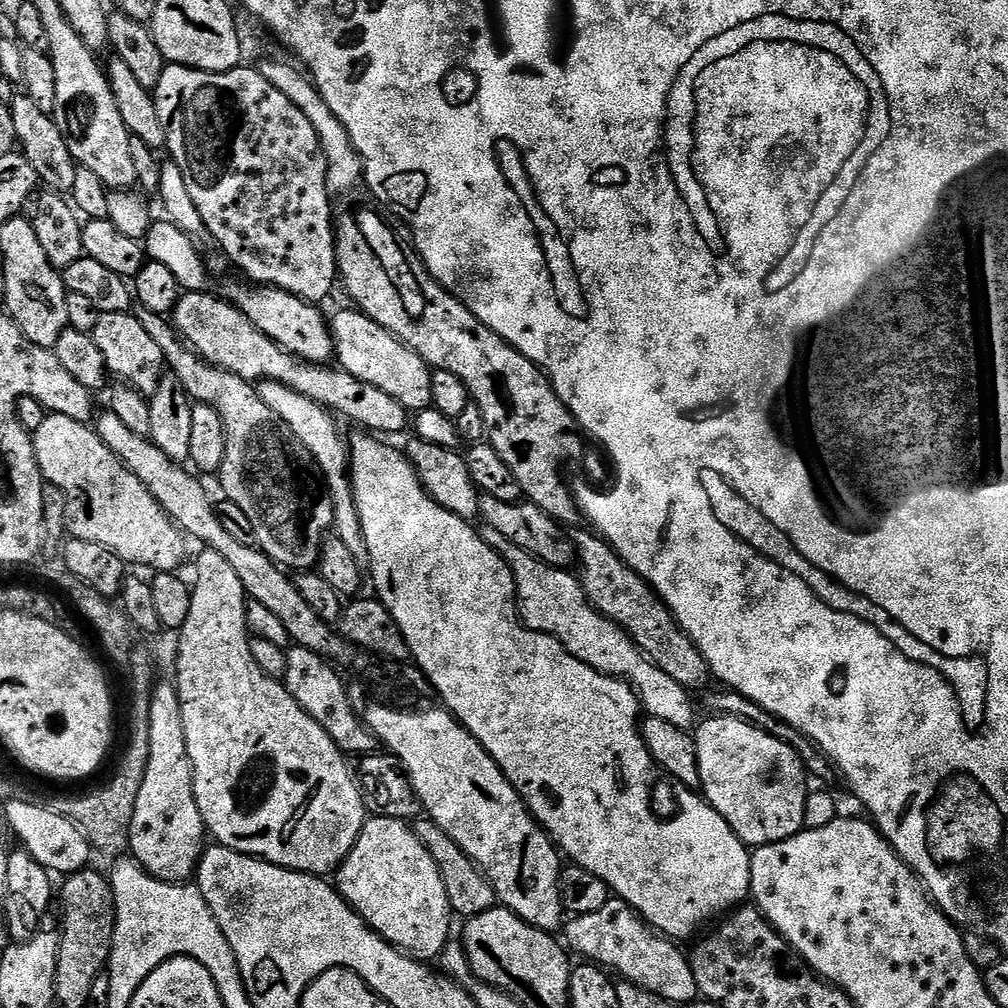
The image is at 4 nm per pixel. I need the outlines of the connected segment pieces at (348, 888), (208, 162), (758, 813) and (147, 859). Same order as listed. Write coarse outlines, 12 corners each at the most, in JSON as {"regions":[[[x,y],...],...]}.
{"regions":[[[369,815],[334,884],[386,942],[432,962],[454,913],[405,821]],[[168,64],[167,155],[253,285],[338,284],[326,154],[255,67]],[[742,722],[695,729],[702,795],[753,849],[804,828],[804,758]],[[157,683],[128,845],[156,880],[206,847],[175,683]]]}

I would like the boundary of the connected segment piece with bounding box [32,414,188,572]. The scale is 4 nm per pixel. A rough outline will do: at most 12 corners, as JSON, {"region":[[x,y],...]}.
{"region":[[88,424],[32,437],[71,539],[176,572],[186,537]]}

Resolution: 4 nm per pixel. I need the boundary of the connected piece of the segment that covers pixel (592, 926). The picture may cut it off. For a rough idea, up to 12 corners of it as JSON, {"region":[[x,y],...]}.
{"region":[[611,899],[569,919],[567,943],[684,1006],[691,959]]}

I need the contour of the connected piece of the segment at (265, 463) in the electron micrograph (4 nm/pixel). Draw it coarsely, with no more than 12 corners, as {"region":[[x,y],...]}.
{"region":[[134,314],[193,401],[218,410],[227,503],[297,573],[336,515],[324,474],[255,383]]}

